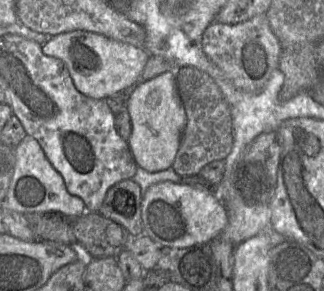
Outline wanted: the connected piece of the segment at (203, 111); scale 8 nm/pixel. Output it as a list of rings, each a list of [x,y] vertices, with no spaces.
[[[193,66],[175,69],[180,99],[186,113],[186,126],[172,168],[182,177],[199,174],[201,169],[216,160],[224,161],[233,145],[231,109],[215,80]]]

